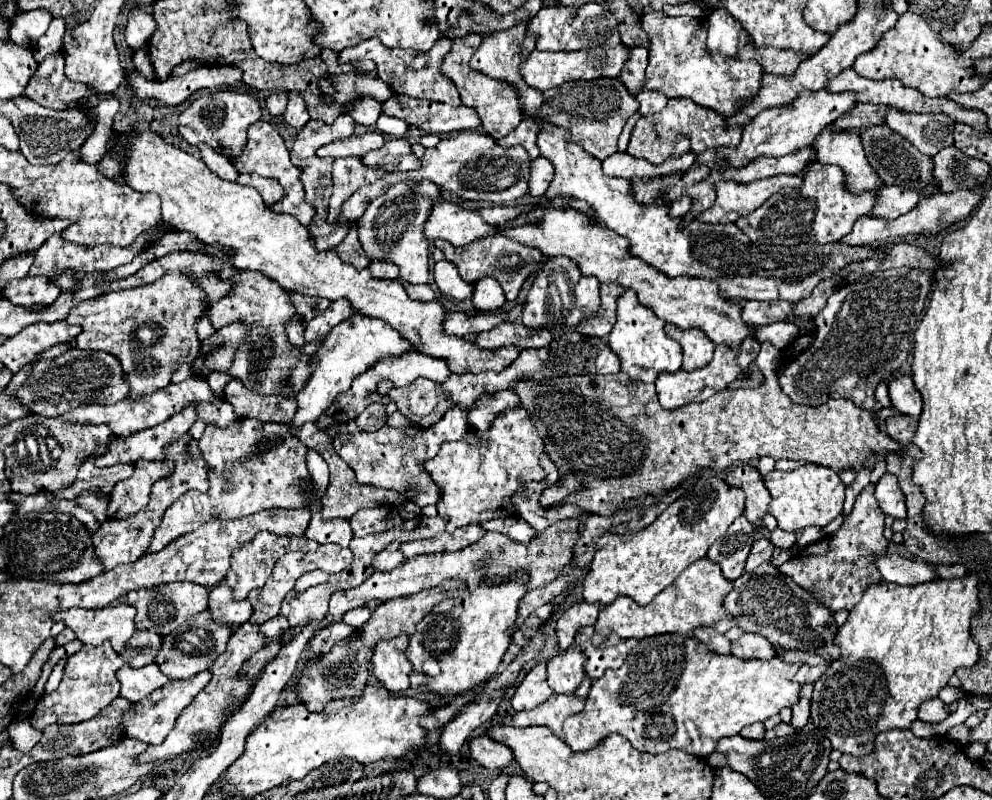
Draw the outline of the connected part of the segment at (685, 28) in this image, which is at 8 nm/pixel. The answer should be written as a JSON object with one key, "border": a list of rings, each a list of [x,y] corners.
{"border":[[[662,12],[642,16],[642,28],[650,38],[650,58],[644,88],[664,94],[666,98],[690,98],[700,106],[732,116],[736,106],[754,96],[760,86],[762,68],[750,62],[734,62],[720,54],[706,54],[706,22],[702,18],[672,18]]]}

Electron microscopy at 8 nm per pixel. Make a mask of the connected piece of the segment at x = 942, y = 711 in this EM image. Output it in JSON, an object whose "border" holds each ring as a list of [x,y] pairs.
{"border":[[[930,698],[922,702],[918,708],[918,718],[922,722],[936,724],[936,722],[942,722],[946,716],[948,716],[948,706],[940,698]]]}

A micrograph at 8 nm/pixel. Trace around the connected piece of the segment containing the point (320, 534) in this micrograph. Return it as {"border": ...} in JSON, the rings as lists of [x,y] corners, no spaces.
{"border":[[[320,502],[310,506],[312,508],[312,520],[308,524],[306,530],[306,538],[316,540],[318,544],[326,544],[326,542],[334,542],[340,544],[342,548],[348,548],[350,540],[352,540],[352,528],[348,520],[322,520],[320,518]]]}

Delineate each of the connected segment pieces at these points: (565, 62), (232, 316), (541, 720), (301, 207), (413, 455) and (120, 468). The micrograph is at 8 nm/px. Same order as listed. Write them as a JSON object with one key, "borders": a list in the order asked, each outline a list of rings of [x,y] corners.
{"borders":[[[[618,44],[616,48],[608,48],[608,54],[600,56],[598,52],[538,52],[534,50],[522,64],[520,64],[520,74],[524,82],[532,88],[538,90],[548,90],[554,86],[560,86],[570,80],[594,80],[594,78],[616,78],[622,70],[622,62],[626,62],[626,50],[628,46]]],[[[234,272],[236,286],[234,290],[210,306],[210,322],[214,328],[222,328],[222,324],[230,324],[232,320],[242,320],[250,324],[250,334],[246,342],[236,350],[230,372],[234,378],[240,378],[244,386],[258,390],[260,394],[282,394],[294,396],[294,390],[306,382],[306,356],[298,354],[298,350],[288,342],[286,332],[282,328],[294,316],[294,306],[290,304],[286,292],[278,286],[278,282],[266,278],[258,272]]],[[[552,694],[546,702],[538,708],[522,710],[514,714],[514,726],[548,726],[552,732],[562,738],[562,722],[570,716],[580,712],[584,706],[584,698],[576,698],[574,694]]],[[[258,120],[254,122],[250,128],[248,128],[248,144],[246,148],[242,150],[240,156],[232,156],[230,158],[234,168],[244,174],[244,172],[256,172],[260,176],[268,176],[268,178],[274,178],[280,182],[280,186],[284,188],[284,198],[278,200],[272,210],[274,212],[286,212],[286,214],[292,214],[300,224],[308,224],[312,218],[314,218],[314,208],[310,204],[304,202],[304,186],[300,182],[300,168],[296,168],[292,162],[290,162],[290,152],[284,144],[284,138],[270,126],[270,122],[266,120]]],[[[454,406],[445,413],[440,422],[426,430],[414,428],[400,432],[384,425],[374,432],[362,432],[360,428],[356,428],[354,422],[346,422],[342,424],[332,444],[338,456],[356,472],[356,480],[360,484],[372,484],[378,488],[404,492],[412,502],[416,502],[422,508],[428,504],[436,504],[442,496],[440,488],[436,486],[436,482],[430,478],[422,464],[438,454],[442,442],[464,440],[468,432],[470,432],[468,410]]],[[[105,445],[98,446],[80,466],[78,470],[78,476],[76,476],[76,482],[68,488],[68,490],[62,490],[58,496],[60,498],[68,498],[68,500],[74,500],[74,494],[80,494],[82,490],[106,490],[106,494],[112,492],[114,484],[120,480],[124,480],[133,474],[134,466],[132,464],[117,464],[114,466],[96,466],[96,458],[107,452]]]]}

